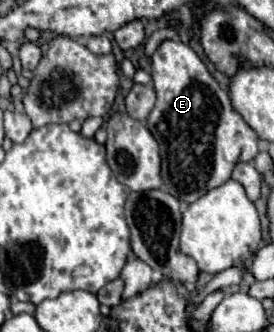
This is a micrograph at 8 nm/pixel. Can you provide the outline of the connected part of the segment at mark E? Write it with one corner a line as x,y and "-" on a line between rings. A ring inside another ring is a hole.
164,40
152,58
152,80
158,98
146,120
148,130
160,144
166,190
178,200
192,204
230,178
244,148
248,148
248,160
254,160
258,154
258,136
234,110
228,92
220,88
190,46

